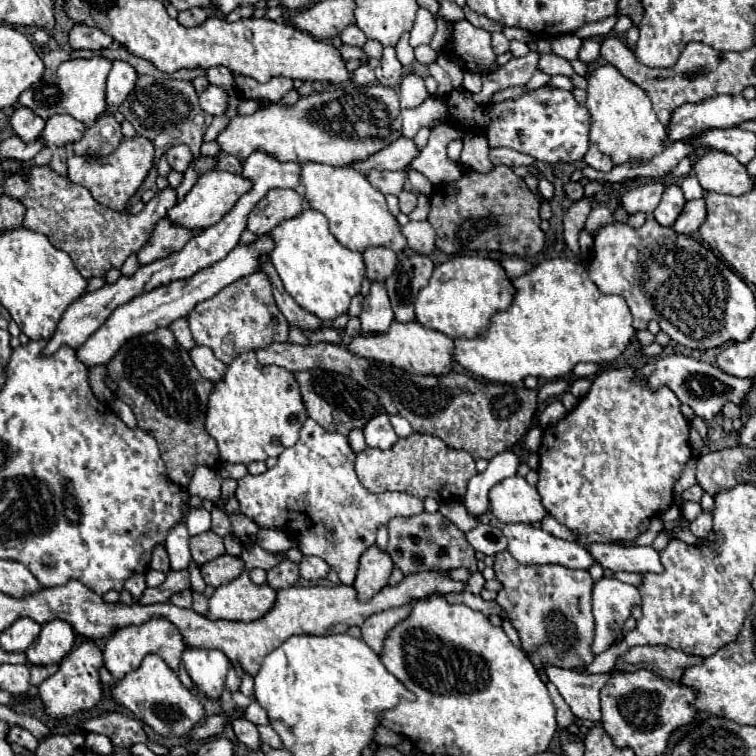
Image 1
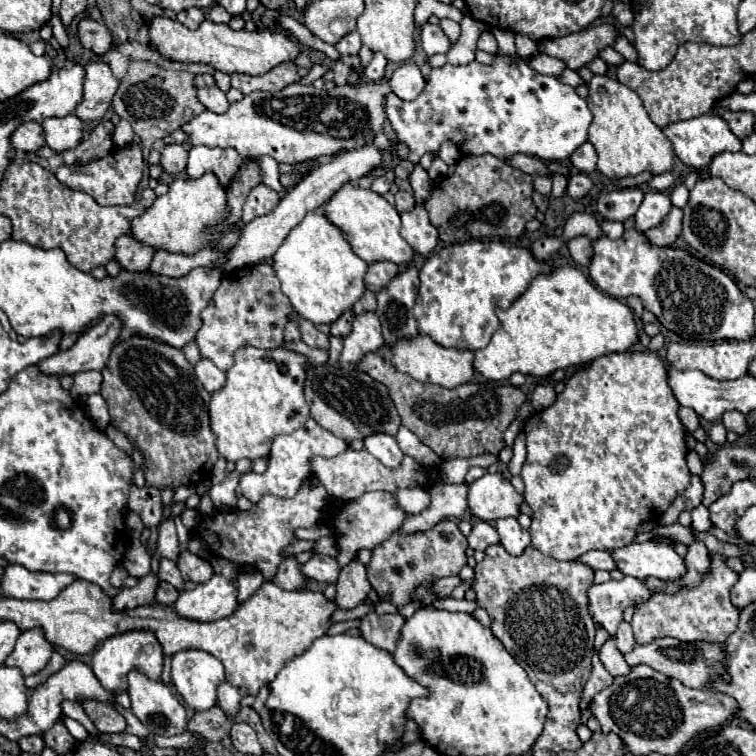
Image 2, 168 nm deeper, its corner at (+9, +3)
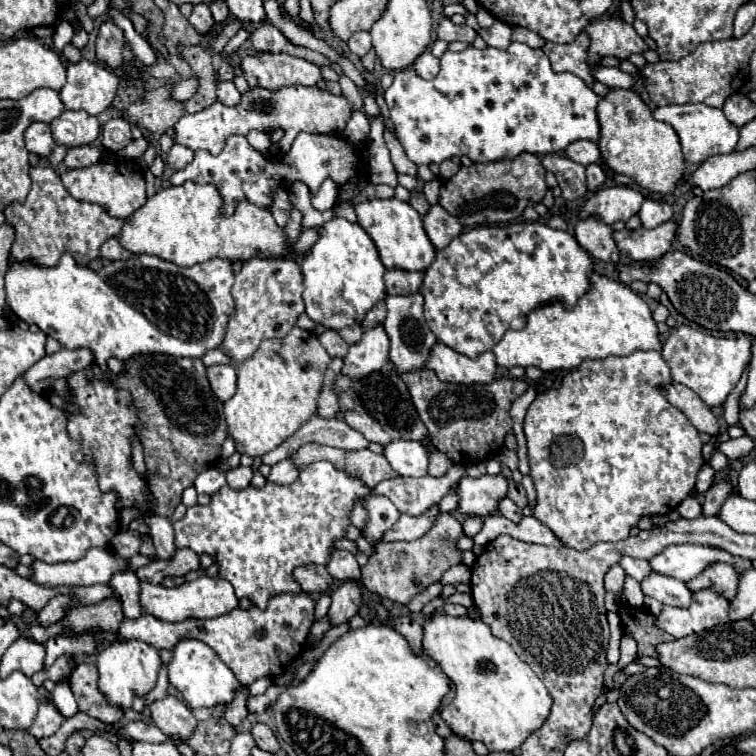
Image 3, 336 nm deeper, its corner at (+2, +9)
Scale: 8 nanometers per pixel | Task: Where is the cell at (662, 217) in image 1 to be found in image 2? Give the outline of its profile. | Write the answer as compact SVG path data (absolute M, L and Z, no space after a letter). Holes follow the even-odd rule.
M648 192L636 212L636 228L646 232L662 222L662 218L670 212L670 196L664 192Z

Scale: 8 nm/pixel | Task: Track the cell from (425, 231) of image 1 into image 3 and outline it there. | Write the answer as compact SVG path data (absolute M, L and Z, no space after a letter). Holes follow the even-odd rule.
M439 204L433 206L427 216L423 216L423 222L429 240L437 250L445 248L453 238L457 238L463 232L461 222L455 216L451 216L447 210L443 210Z

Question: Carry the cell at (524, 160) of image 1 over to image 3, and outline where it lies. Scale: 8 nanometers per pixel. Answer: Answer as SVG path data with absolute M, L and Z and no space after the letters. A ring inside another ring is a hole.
M559 154L543 156L543 166L545 170L555 174L565 200L577 200L587 194L585 166L569 160L567 156L559 156Z

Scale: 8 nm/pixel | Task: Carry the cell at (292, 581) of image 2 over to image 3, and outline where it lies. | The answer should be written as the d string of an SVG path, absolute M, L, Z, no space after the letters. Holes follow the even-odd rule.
M315 564L297 568L295 578L301 584L303 592L307 592L307 594L321 594L333 584L333 576L327 572L327 568L315 566Z

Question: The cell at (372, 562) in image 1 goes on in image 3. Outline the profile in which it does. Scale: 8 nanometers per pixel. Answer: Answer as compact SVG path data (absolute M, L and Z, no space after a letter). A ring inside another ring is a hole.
M355 580L343 582L343 586L339 586L331 594L331 606L329 606L329 612L327 612L329 624L337 626L337 624L343 624L343 622L349 622L357 614L359 606L361 606L359 584Z

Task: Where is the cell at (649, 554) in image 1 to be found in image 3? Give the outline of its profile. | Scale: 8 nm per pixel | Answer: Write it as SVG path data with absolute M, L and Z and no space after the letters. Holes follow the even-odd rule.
M677 544L677 546L665 548L659 556L651 560L651 568L653 572L673 576L681 582L689 582L715 562L731 564L737 574L743 574L751 568L751 560L747 558L733 556L713 546L695 546L695 544Z

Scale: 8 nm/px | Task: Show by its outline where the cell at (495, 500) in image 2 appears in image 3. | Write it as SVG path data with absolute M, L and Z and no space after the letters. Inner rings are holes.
M503 474L499 476L481 476L471 478L463 476L457 486L457 512L465 516L489 516L497 510L497 502L507 494L507 478Z

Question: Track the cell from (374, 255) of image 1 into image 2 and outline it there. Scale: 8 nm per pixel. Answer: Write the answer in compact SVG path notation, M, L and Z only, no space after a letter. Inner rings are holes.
M372 262L368 264L368 272L364 276L364 284L368 290L376 292L376 290L382 290L386 284L388 284L388 278L392 278L392 274L396 274L396 270L400 270L396 264L392 262Z

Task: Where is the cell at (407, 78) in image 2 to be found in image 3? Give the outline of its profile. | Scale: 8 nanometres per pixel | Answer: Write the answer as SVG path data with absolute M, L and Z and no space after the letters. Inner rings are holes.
M425 50L413 68L415 72L419 72L419 76L423 76L425 80L431 80L439 74L439 58L435 58L429 50Z

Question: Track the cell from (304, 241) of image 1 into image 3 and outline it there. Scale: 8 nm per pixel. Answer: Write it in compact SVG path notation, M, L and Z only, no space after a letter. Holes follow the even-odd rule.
M333 218L317 230L321 234L319 240L299 262L305 274L305 312L313 322L329 330L361 324L365 314L379 300L387 298L383 282L385 266L379 258L377 246L359 224L351 224L345 218Z

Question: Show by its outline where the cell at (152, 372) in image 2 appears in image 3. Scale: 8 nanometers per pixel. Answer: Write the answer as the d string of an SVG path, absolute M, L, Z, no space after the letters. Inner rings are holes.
M135 356L125 370L113 378L115 386L129 390L143 422L139 440L145 450L149 488L155 496L155 512L171 516L185 488L193 486L197 474L217 466L221 444L227 438L223 404L215 400L207 382L207 368L201 360L173 356Z

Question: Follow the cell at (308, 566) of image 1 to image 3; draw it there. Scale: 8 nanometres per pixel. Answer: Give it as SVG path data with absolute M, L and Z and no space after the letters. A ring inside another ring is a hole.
M335 550L331 554L331 560L327 564L327 570L333 578L345 582L345 580L361 580L361 570L355 560L355 556L347 550Z

